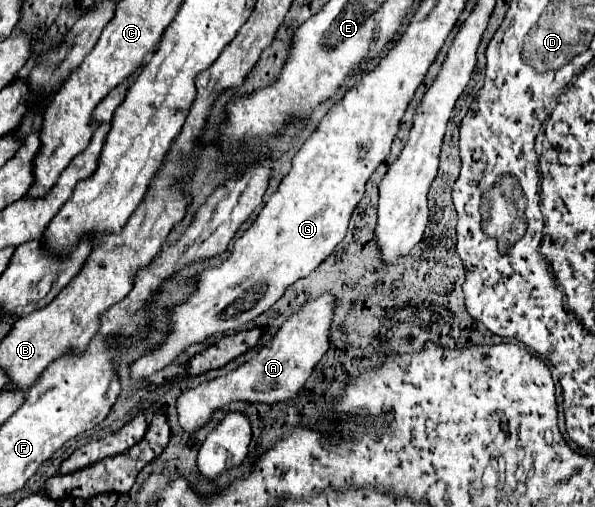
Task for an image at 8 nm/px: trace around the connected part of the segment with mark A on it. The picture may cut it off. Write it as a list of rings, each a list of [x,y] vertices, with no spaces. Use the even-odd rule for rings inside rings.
[[[322,294],[314,300],[308,300],[298,312],[294,312],[270,338],[264,342],[262,350],[250,358],[248,362],[240,364],[236,370],[228,372],[210,382],[202,382],[200,386],[186,390],[178,398],[178,418],[180,426],[188,432],[198,430],[202,424],[210,420],[210,416],[232,402],[264,402],[274,404],[288,398],[294,398],[308,376],[312,374],[318,360],[326,354],[330,346],[330,326],[336,308],[336,298],[332,294]]]

